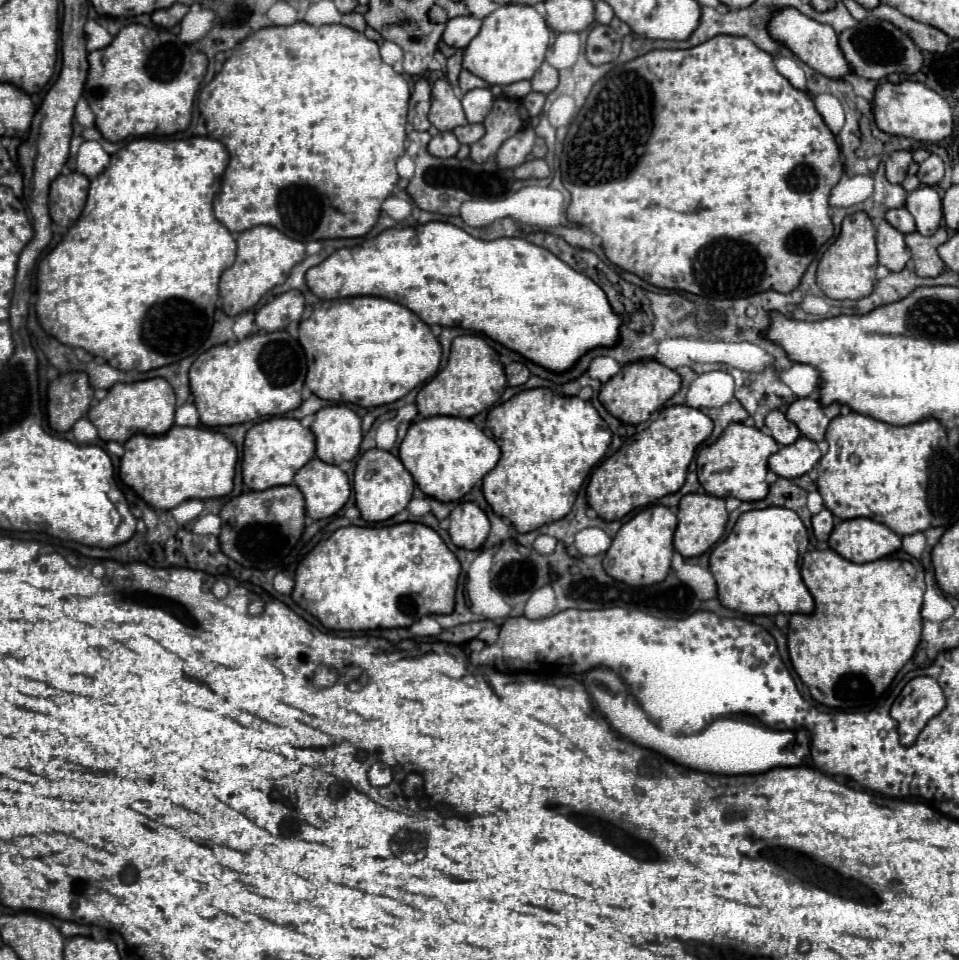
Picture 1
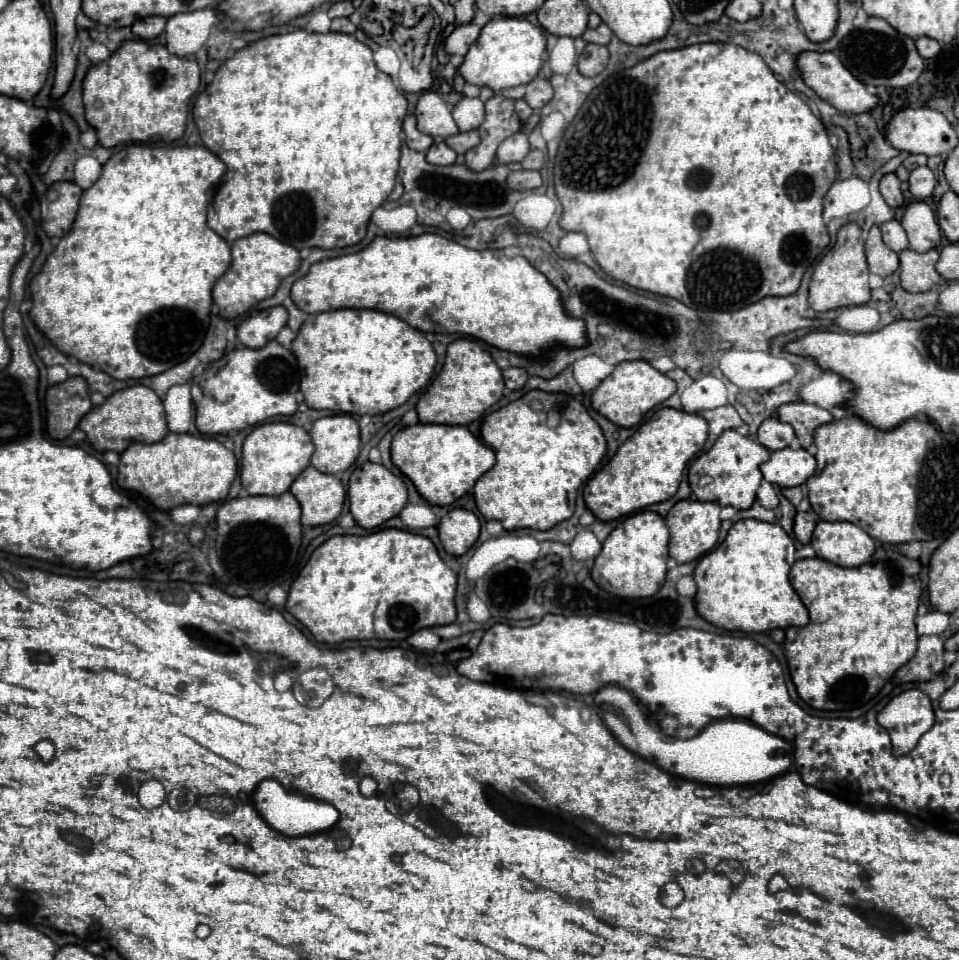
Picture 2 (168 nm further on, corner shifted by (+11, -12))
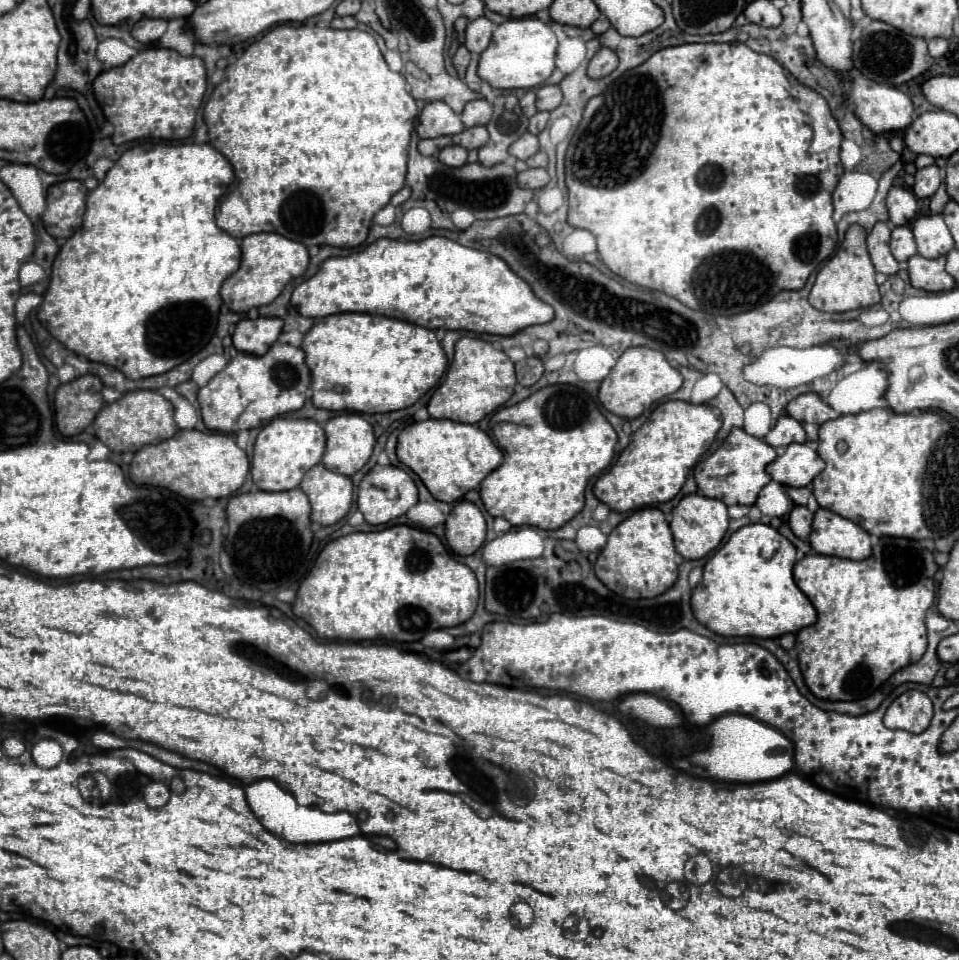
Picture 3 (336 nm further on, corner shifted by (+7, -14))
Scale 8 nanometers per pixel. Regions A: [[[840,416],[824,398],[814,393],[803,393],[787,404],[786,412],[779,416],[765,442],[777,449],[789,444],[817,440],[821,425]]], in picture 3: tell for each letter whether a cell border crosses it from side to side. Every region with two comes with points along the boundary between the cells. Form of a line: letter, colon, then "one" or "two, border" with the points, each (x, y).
A: two, border (785, 413), (788, 413), (800, 423), (807, 439)

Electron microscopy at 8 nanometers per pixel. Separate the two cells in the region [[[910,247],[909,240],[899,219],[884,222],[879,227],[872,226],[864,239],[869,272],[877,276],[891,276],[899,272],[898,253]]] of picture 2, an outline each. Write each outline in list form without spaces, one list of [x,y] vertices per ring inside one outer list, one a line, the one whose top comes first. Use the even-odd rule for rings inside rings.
[[[899,219],[889,220],[884,222],[878,228],[882,233],[882,240],[891,248],[893,252],[900,253],[902,250],[910,247],[909,240],[904,228],[901,227]]]
[[[872,226],[868,235],[864,239],[864,252],[867,254],[867,264],[869,272],[877,276],[891,276],[899,272],[900,260],[898,252],[893,252],[891,248],[883,242],[880,228]]]

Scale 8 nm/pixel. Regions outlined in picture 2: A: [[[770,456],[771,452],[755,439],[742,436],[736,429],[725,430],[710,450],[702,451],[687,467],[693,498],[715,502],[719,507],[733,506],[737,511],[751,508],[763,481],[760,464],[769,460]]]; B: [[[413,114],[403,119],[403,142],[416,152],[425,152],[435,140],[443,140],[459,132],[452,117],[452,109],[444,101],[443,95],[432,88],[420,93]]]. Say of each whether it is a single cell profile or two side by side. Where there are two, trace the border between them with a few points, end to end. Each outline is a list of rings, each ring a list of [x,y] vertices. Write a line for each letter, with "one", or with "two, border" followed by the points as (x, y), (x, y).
A: one
B: two, border (414, 112), (416, 126), (434, 140)

